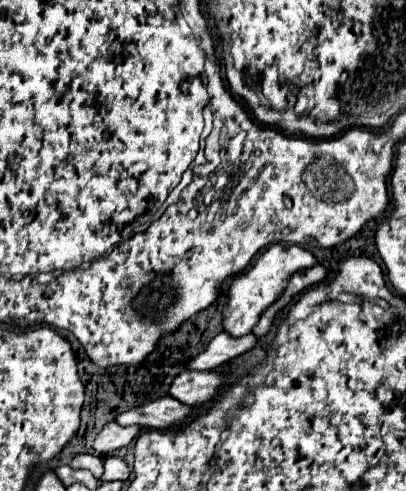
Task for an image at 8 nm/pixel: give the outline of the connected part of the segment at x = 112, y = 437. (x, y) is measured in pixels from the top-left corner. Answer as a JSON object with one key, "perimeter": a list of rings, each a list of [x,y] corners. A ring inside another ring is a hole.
{"perimeter":[[[108,422],[102,428],[102,432],[96,436],[94,450],[100,454],[106,454],[106,452],[114,452],[122,446],[128,446],[136,438],[138,430],[140,430],[138,426],[120,426],[120,424]]]}

